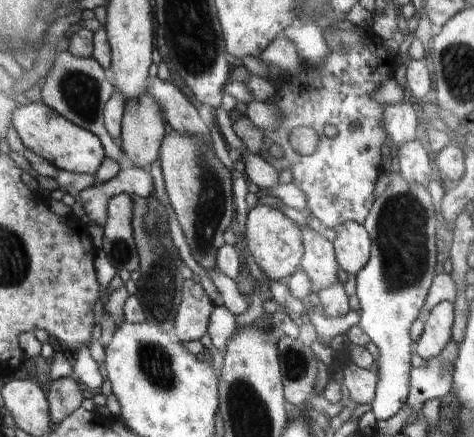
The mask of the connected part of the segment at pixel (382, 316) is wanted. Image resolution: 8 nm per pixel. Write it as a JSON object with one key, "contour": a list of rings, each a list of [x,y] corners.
{"contour":[[[389,172],[389,186],[379,195],[363,222],[370,233],[370,261],[356,276],[361,330],[379,351],[377,384],[370,407],[377,420],[387,420],[409,400],[411,390],[411,352],[409,329],[425,304],[427,290],[435,276],[435,232],[437,220],[433,198],[423,184],[407,182],[400,174]]]}

